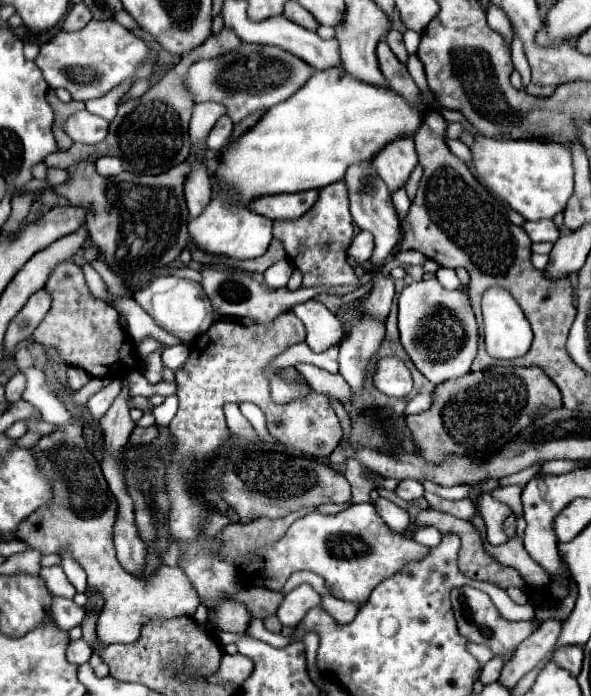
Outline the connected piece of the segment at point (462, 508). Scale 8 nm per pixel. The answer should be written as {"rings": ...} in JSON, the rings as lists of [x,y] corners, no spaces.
{"rings":[[[424,492],[424,498],[428,500],[428,504],[432,506],[432,510],[440,510],[446,514],[452,514],[460,520],[472,522],[472,518],[476,516],[476,504],[470,498],[464,500],[444,500],[432,492]]]}

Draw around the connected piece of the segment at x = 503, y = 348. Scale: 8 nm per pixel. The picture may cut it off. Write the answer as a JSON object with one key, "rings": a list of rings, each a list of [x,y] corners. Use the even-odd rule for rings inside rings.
{"rings":[[[490,286],[482,296],[482,316],[484,316],[484,346],[494,358],[518,358],[526,354],[532,343],[532,330],[522,314],[520,306],[514,302],[512,294],[500,286]]]}

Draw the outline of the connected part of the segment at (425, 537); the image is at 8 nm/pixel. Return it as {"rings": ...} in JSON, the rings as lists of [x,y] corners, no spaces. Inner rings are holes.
{"rings":[[[424,526],[424,528],[418,528],[418,530],[416,530],[416,534],[414,534],[414,540],[416,540],[416,542],[422,542],[424,546],[430,546],[430,548],[434,548],[434,546],[438,546],[438,544],[440,544],[440,540],[442,540],[442,534],[440,534],[438,530],[430,528],[430,526]]]}

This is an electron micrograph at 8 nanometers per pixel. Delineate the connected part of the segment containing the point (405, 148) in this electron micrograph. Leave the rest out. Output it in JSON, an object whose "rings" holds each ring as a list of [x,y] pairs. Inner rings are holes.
{"rings":[[[400,138],[386,144],[376,156],[374,166],[390,190],[404,186],[412,168],[418,164],[414,142],[410,138]]]}

